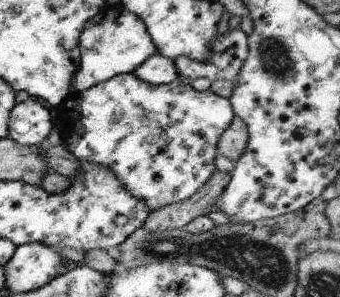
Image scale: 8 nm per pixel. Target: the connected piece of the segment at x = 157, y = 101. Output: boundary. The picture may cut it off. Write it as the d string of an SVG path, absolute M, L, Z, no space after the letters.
M132 73L110 77L107 81L99 82L97 85L91 86L89 89L79 93L70 91L63 98L63 101L56 105L56 109L57 117L60 117L57 128L63 136L61 143L63 143L65 149L69 150L79 161L93 162L98 166L108 167L114 173L114 176L117 176L118 180L122 181L122 186L131 195L134 195L134 198L142 199L142 202L145 203L149 210L156 210L158 207L186 200L209 179L209 176L215 169L213 157L215 152L217 152L217 140L234 116L228 99L219 97L209 90L200 92L193 90L188 81L178 78L171 83L154 86L146 81L141 81L141 79L135 77Z

